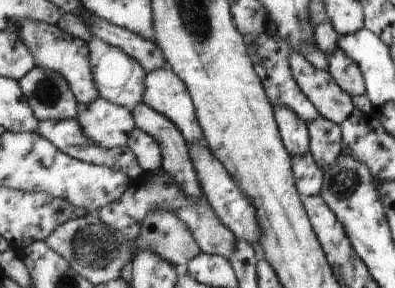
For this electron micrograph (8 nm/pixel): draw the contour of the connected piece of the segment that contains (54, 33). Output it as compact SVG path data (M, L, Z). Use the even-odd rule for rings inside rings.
M26 19L17 27L19 27L19 39L33 56L35 66L61 73L78 104L88 105L99 98L98 88L95 87L94 72L91 69L90 49L85 41L64 33L57 25L42 21Z

